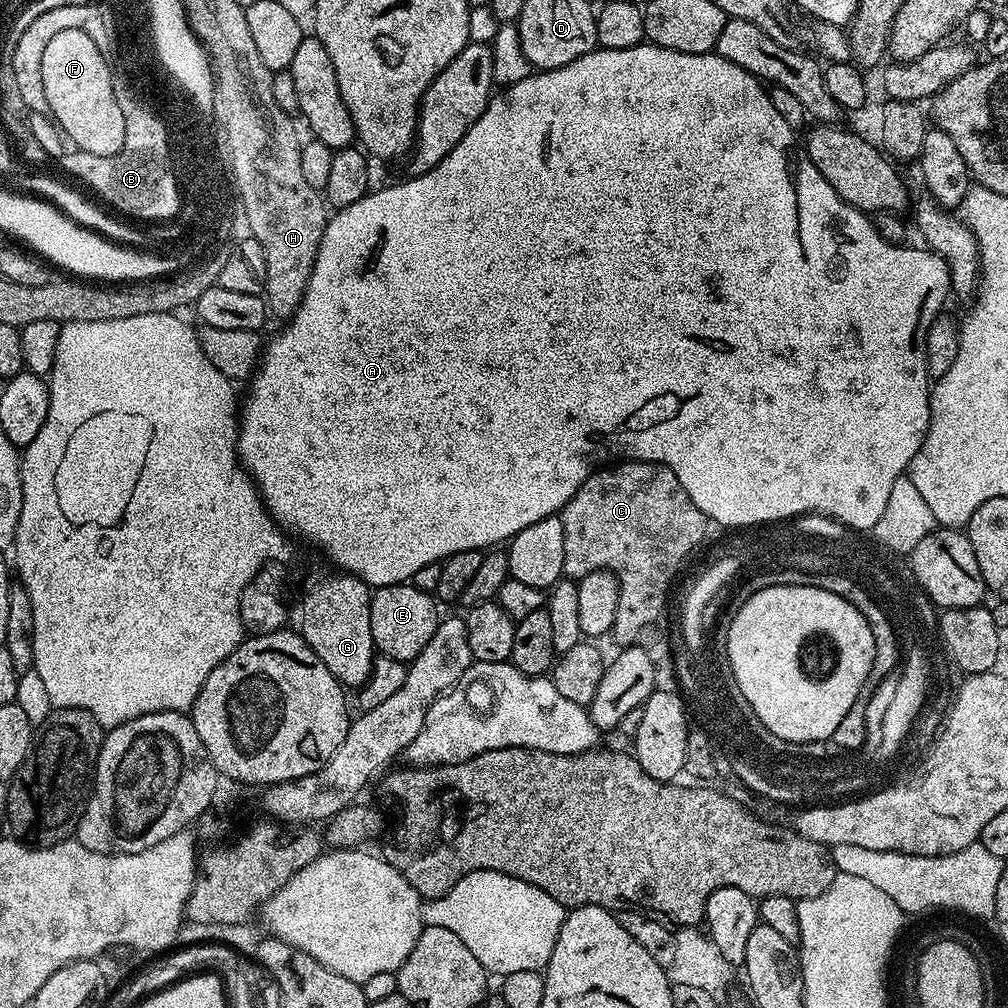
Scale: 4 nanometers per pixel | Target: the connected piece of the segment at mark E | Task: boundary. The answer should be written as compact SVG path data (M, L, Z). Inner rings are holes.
M411 582L391 584L385 588L375 589L370 602L370 634L376 643L377 653L405 662L418 658L418 654L422 654L422 649L426 647L426 642L434 638L434 630L442 619L441 613L436 613L436 607L438 604L433 593L418 590Z

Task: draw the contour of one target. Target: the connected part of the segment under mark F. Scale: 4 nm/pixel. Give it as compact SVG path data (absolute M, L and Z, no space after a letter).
M78 29L55 34L42 53L42 81L50 116L81 153L113 156L126 142L126 118L114 98L111 70L94 40Z

